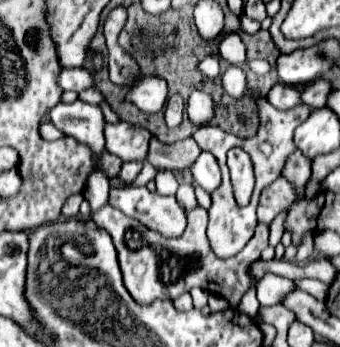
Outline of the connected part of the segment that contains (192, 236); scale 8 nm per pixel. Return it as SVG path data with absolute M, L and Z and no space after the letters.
M104 206L102 212L98 210L92 214L94 222L98 222L102 228L108 230L108 234L114 240L120 270L124 276L124 286L130 292L130 296L138 304L150 304L154 300L164 298L178 298L180 294L188 292L190 288L198 286L202 290L210 290L212 294L218 294L228 300L230 306L236 306L244 292L254 286L254 280L250 276L250 264L260 258L260 252L268 246L268 226L258 224L252 240L240 250L240 254L222 260L212 250L208 238L206 238L206 226L208 226L208 212L204 208L196 208L188 214L188 226L186 232L180 238L166 240L158 232L152 232L148 228L142 228L140 222L124 216L120 210L112 206Z

